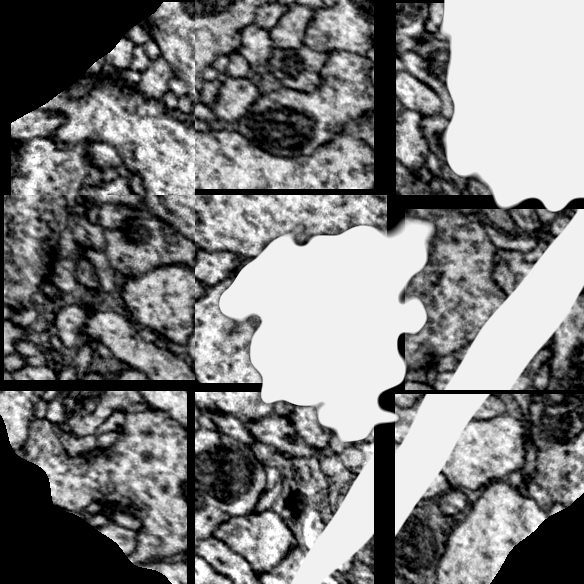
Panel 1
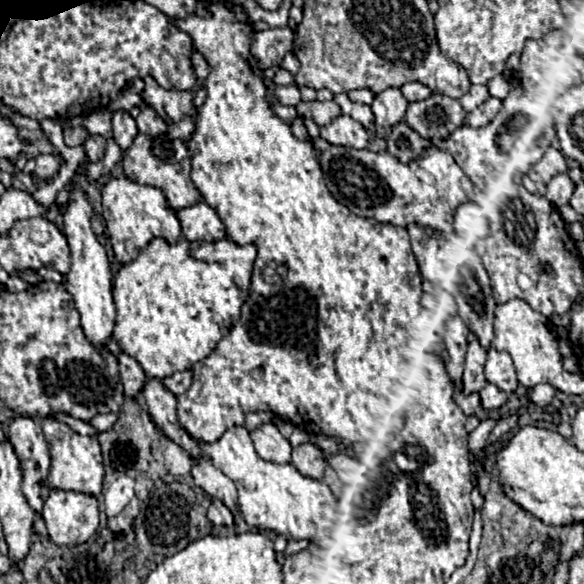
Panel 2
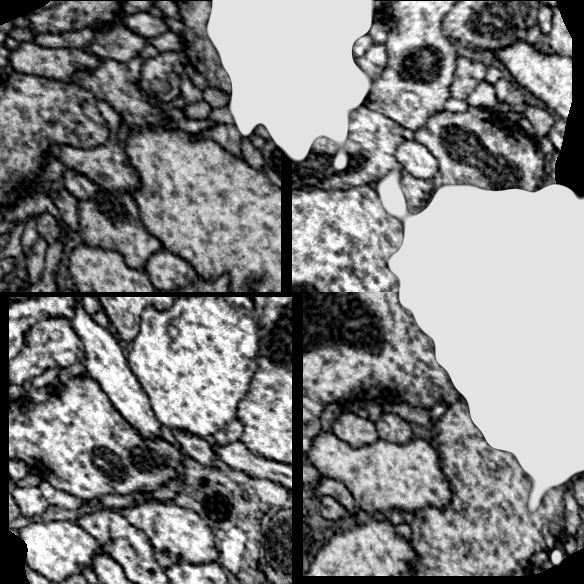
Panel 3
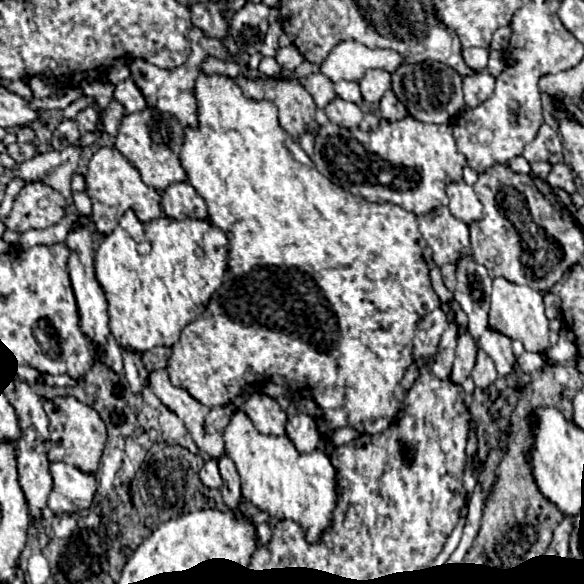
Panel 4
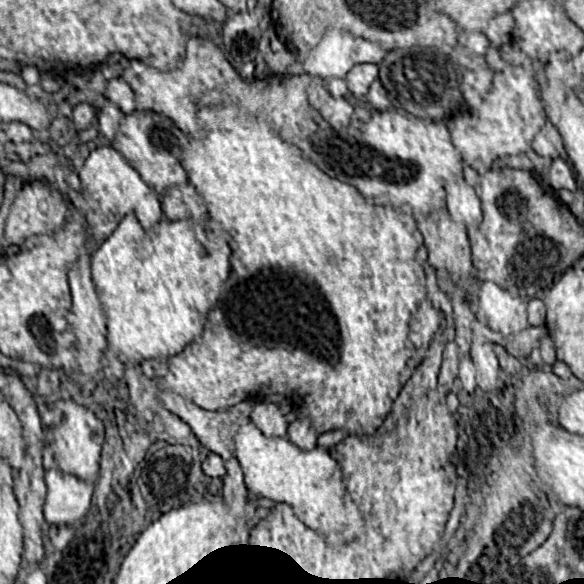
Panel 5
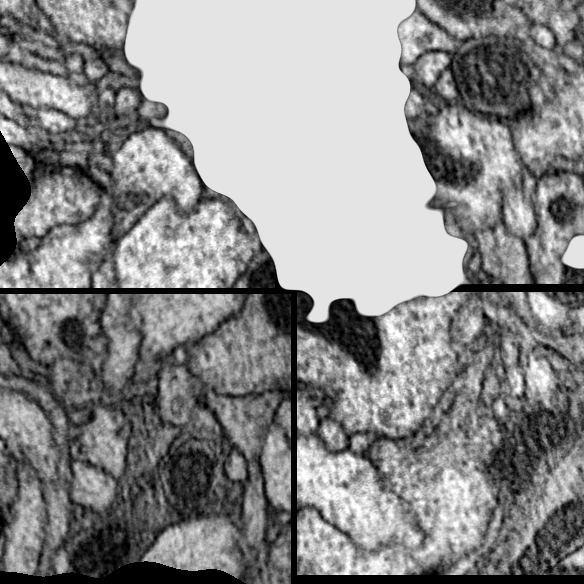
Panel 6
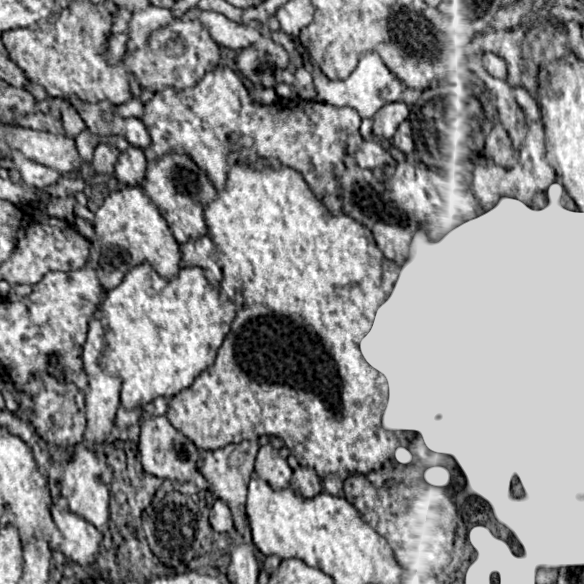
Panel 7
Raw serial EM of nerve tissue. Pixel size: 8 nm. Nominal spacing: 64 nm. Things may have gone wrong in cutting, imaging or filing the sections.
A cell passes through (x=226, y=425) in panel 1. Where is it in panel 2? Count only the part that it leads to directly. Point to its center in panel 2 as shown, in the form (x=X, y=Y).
(x=133, y=377)

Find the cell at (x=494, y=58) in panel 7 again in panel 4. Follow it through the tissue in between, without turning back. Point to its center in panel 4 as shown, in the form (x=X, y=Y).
(x=476, y=59)

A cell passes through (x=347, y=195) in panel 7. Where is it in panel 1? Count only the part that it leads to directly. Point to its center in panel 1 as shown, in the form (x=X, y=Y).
(x=292, y=122)

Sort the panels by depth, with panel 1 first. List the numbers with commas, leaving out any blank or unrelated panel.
1, 2, 3, 4, 5, 6, 7

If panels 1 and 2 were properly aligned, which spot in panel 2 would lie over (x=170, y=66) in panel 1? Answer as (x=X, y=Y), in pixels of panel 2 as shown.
(x=299, y=42)

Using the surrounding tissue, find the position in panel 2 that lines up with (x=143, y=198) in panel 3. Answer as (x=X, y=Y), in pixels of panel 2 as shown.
(x=200, y=155)

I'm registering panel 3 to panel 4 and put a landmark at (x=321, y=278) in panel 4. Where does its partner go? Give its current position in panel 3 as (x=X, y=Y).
(x=325, y=291)

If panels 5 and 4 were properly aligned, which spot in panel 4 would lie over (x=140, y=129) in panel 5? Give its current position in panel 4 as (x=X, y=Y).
(x=143, y=129)

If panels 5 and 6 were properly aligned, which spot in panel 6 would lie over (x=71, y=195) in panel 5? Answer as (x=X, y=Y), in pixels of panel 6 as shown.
(x=104, y=180)

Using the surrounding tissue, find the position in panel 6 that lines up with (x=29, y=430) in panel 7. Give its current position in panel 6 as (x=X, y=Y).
(x=45, y=396)

